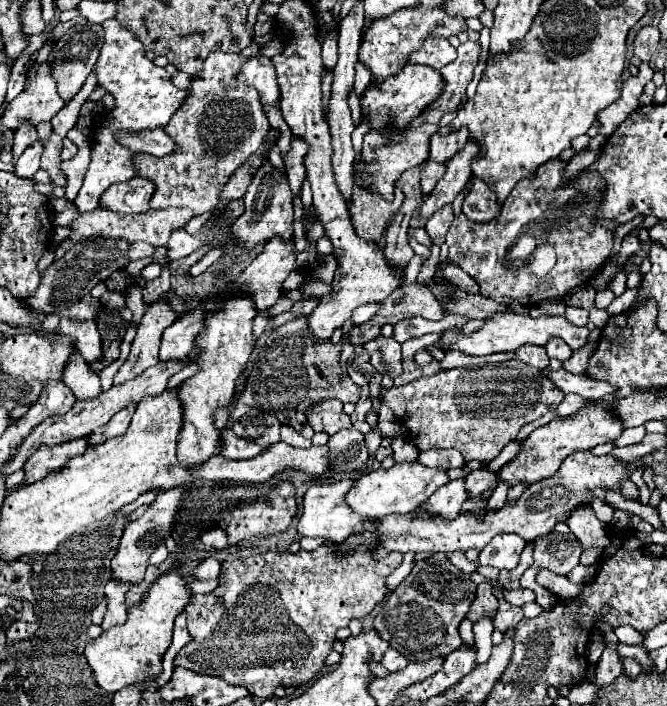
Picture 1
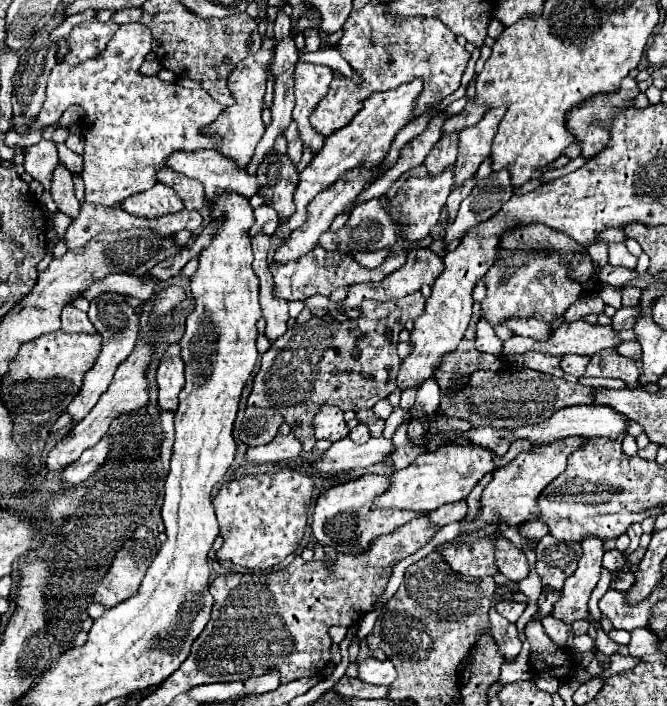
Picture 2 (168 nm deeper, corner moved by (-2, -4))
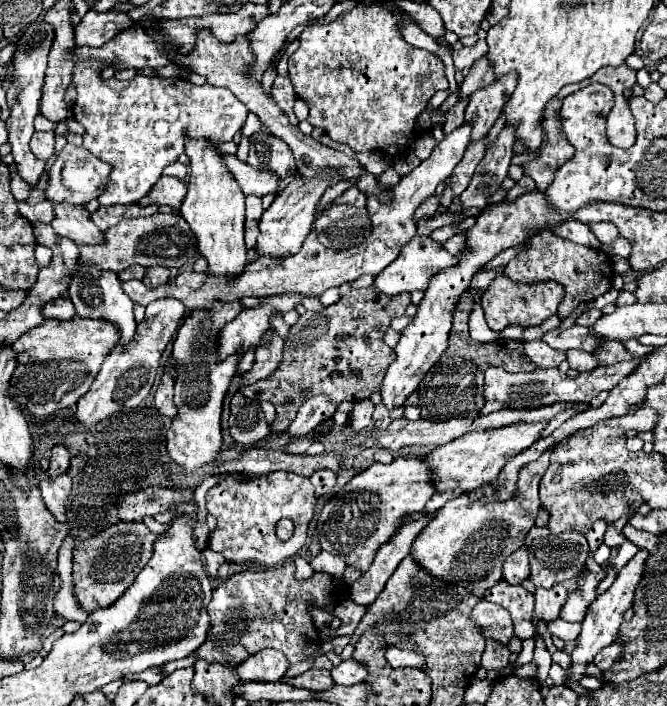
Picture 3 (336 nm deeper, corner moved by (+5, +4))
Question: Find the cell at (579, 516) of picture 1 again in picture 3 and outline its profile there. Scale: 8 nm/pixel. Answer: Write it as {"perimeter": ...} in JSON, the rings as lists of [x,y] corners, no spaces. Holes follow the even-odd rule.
{"perimeter":[[[584,568],[574,580],[564,580],[554,584],[554,588],[546,590],[546,588],[536,588],[534,598],[536,598],[536,606],[534,606],[534,624],[538,620],[546,620],[552,622],[558,618],[558,612],[562,610],[562,604],[566,604],[566,596],[570,592],[574,592],[574,588],[578,588],[578,580],[588,572],[588,568]]]}

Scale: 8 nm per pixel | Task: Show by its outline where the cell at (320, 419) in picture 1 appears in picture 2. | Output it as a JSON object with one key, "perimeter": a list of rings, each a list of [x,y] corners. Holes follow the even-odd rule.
{"perimeter":[[[325,404],[325,408],[321,408],[315,416],[315,438],[337,442],[347,434],[349,428],[343,420],[343,412],[339,408],[329,408],[329,404]]]}

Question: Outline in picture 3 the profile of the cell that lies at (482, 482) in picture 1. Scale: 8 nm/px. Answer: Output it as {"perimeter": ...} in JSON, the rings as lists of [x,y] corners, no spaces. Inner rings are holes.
{"perimeter":[[[430,512],[418,520],[406,522],[402,528],[398,528],[396,534],[390,536],[388,542],[384,542],[376,556],[372,566],[368,568],[368,572],[364,572],[352,586],[350,586],[350,598],[356,604],[362,606],[370,606],[376,596],[382,592],[382,588],[386,586],[388,578],[394,574],[396,566],[410,554],[410,544],[414,544],[416,536],[422,532],[422,528],[426,528],[426,524],[430,524],[430,520],[436,516],[438,512]]]}

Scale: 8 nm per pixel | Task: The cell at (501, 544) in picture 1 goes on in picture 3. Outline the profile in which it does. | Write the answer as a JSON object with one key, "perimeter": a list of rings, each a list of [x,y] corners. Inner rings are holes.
{"perimeter":[[[518,548],[516,552],[512,552],[502,566],[504,572],[504,580],[510,584],[520,584],[528,574],[530,574],[530,566],[528,566],[528,550],[526,548]]]}

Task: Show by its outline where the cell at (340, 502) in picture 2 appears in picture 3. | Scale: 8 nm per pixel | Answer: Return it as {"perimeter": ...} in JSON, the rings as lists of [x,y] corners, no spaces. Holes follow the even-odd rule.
{"perimeter":[[[404,454],[390,464],[374,462],[346,484],[346,492],[338,492],[322,506],[316,522],[320,546],[326,552],[338,554],[346,564],[366,572],[378,546],[398,530],[406,516],[422,514],[432,496],[434,488],[430,484],[430,472],[420,454],[418,458],[414,454]]]}

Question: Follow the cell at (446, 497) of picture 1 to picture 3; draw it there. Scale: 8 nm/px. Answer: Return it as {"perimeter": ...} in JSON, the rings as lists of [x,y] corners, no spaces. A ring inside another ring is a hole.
{"perimeter":[[[284,562],[280,566],[258,570],[258,572],[242,570],[242,572],[228,576],[226,580],[220,580],[218,586],[214,588],[212,600],[208,604],[210,636],[206,636],[204,644],[194,650],[196,658],[208,660],[210,664],[218,662],[218,664],[238,666],[238,664],[242,664],[242,660],[248,660],[250,656],[254,656],[254,652],[262,652],[262,650],[270,648],[270,650],[280,650],[288,658],[290,664],[308,660],[308,656],[312,656],[322,644],[320,630],[314,626],[314,620],[308,610],[310,608],[332,608],[346,594],[350,584],[362,576],[362,572],[358,572],[358,568],[346,566],[340,580],[336,580],[332,574],[326,574],[326,572],[314,572],[308,580],[296,580],[294,572],[296,572],[294,562]]]}

